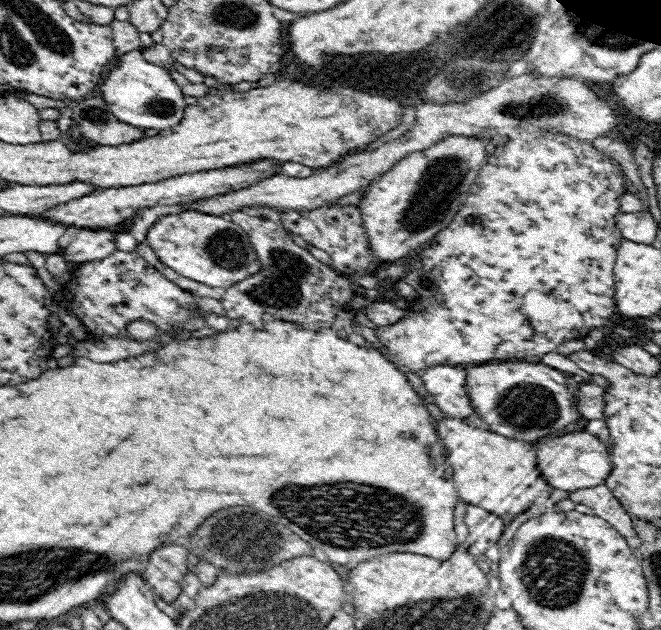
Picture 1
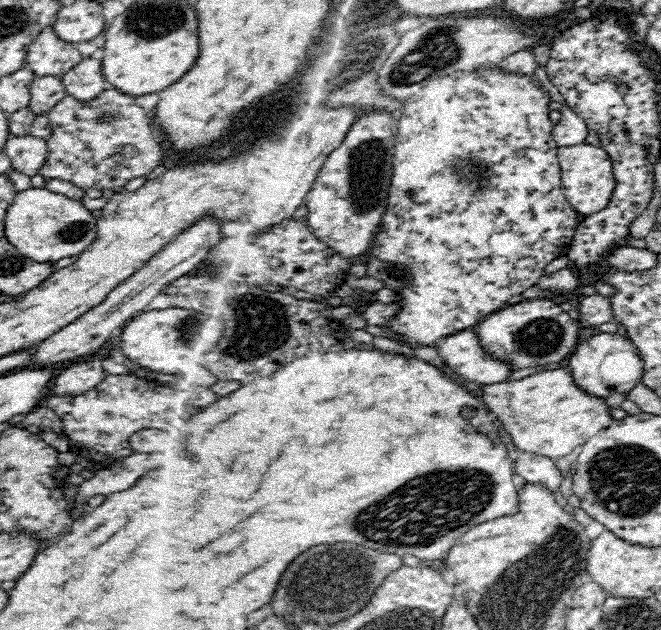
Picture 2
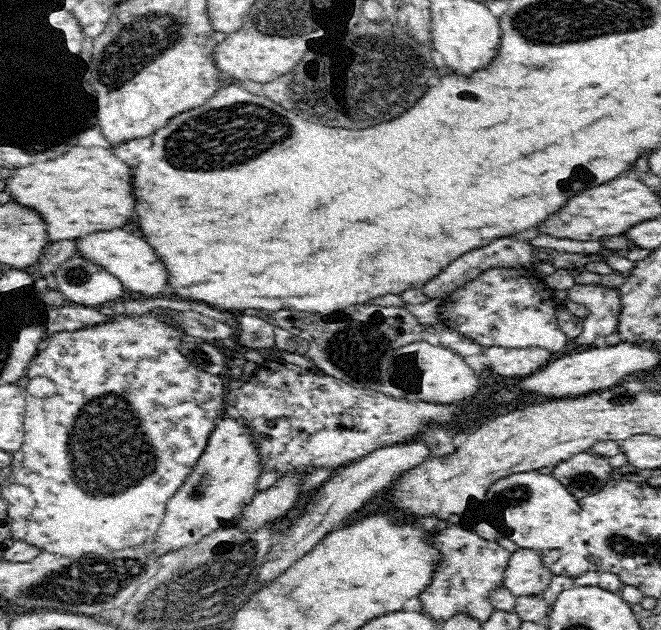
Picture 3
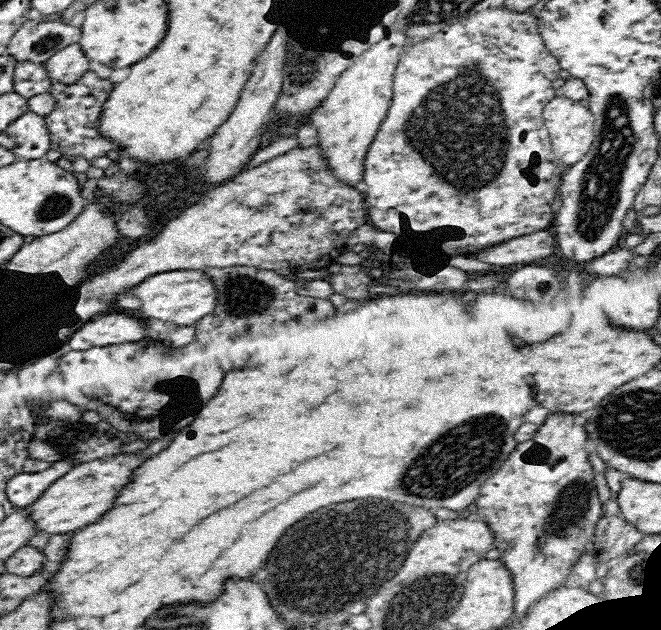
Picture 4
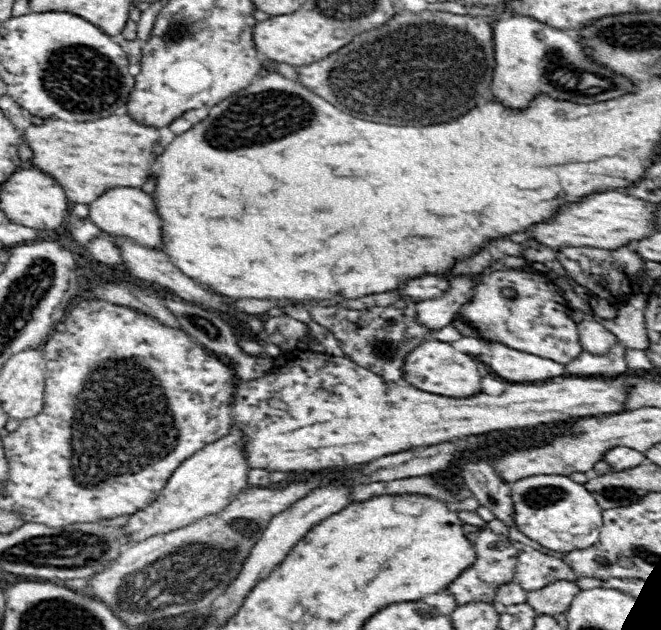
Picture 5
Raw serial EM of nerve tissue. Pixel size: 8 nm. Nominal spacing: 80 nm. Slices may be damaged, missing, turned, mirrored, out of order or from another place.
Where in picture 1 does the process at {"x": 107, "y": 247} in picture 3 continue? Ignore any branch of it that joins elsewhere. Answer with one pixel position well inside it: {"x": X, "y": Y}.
{"x": 448, "y": 384}

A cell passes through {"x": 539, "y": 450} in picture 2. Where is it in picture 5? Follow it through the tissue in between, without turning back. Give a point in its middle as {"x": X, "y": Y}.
{"x": 85, "y": 157}

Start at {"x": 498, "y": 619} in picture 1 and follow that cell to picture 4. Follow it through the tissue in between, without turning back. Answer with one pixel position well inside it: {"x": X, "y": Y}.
{"x": 652, "y": 508}

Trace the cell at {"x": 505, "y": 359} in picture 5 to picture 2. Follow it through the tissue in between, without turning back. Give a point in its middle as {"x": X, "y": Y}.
{"x": 75, "y": 380}

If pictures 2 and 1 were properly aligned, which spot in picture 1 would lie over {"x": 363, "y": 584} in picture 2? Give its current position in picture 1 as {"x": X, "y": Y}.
{"x": 272, "y": 559}

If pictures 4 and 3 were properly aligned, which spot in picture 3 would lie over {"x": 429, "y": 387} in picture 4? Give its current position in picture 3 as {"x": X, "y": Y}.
{"x": 224, "y": 213}

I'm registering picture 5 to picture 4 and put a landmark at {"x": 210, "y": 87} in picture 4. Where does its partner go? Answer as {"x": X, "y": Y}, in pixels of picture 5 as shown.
{"x": 340, "y": 552}

